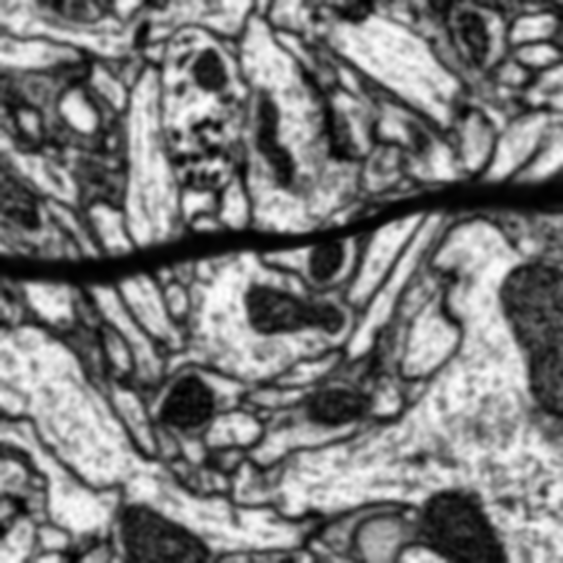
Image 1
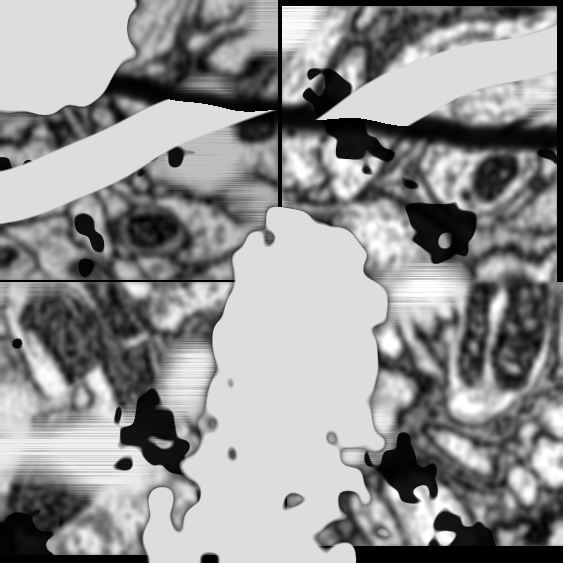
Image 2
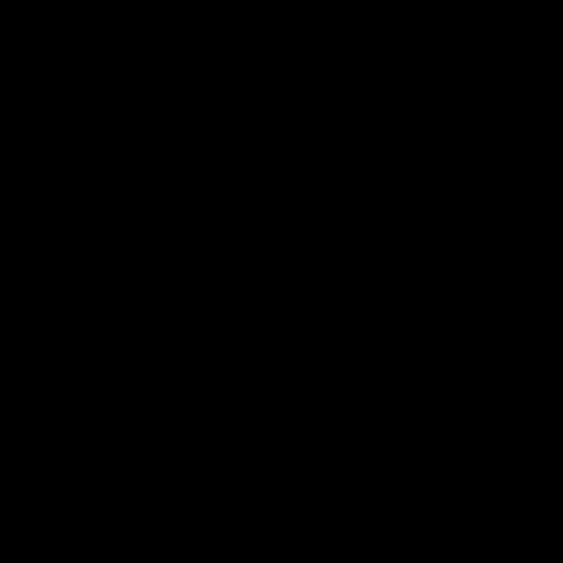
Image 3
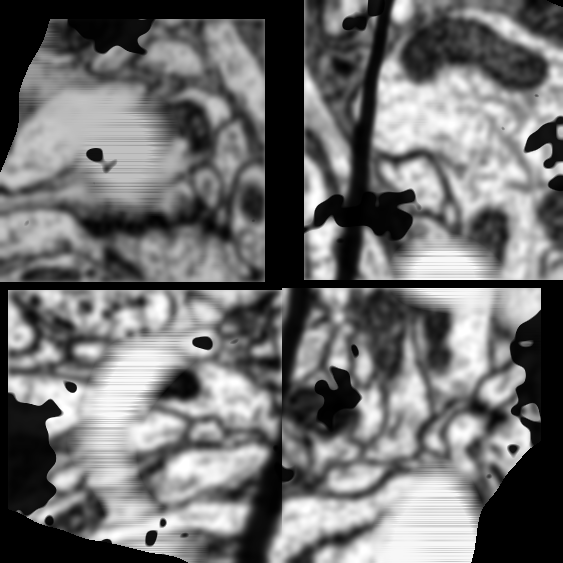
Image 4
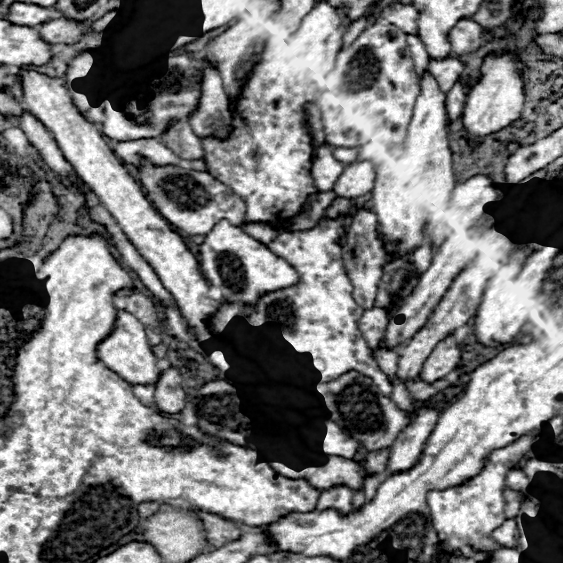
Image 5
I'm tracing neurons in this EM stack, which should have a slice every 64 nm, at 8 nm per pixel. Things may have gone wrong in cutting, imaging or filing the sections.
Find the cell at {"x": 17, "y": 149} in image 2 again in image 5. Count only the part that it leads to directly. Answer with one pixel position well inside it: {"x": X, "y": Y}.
{"x": 407, "y": 449}

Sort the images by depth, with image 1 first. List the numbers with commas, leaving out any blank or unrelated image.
1, 5, 4, 2

